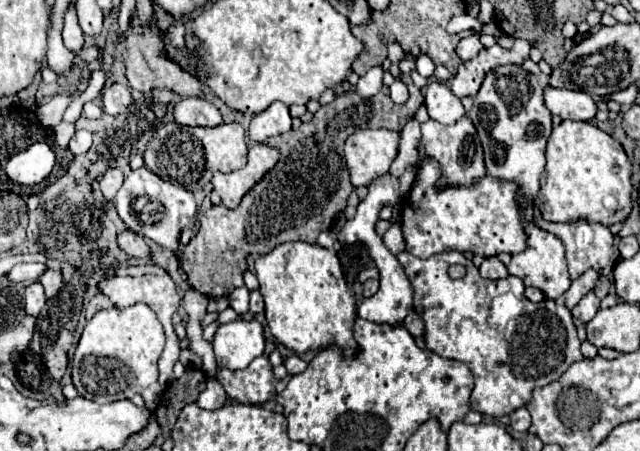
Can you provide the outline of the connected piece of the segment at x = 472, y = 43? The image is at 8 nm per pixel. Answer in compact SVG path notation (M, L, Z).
M476 35L472 37L466 37L466 39L460 39L460 43L456 45L456 53L462 61L468 61L468 59L474 59L482 49L482 43L478 41Z

